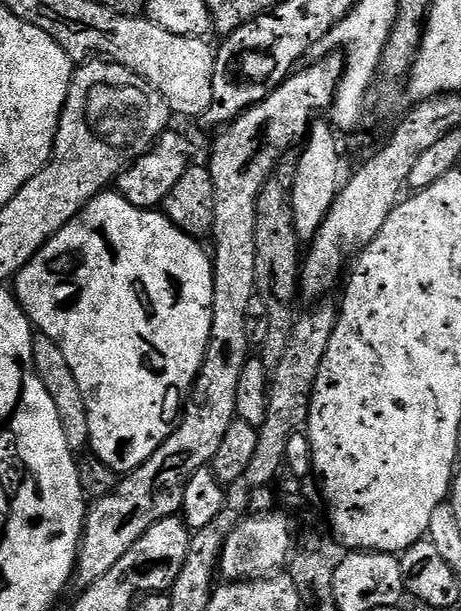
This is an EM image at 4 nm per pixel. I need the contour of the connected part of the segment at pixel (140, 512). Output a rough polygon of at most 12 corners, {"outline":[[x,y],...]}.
{"outline":[[328,53],[219,132],[212,340],[172,436],[89,506],[74,583],[181,514],[236,420],[258,203],[333,106]]}

